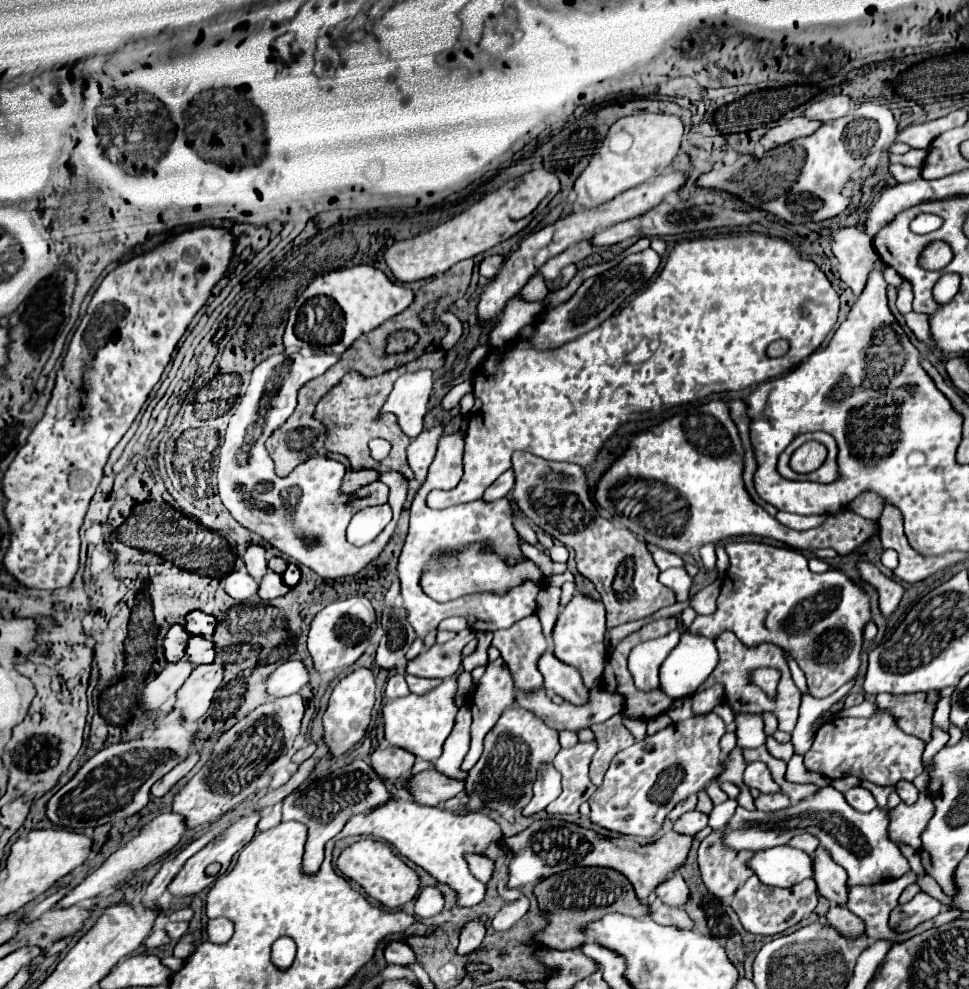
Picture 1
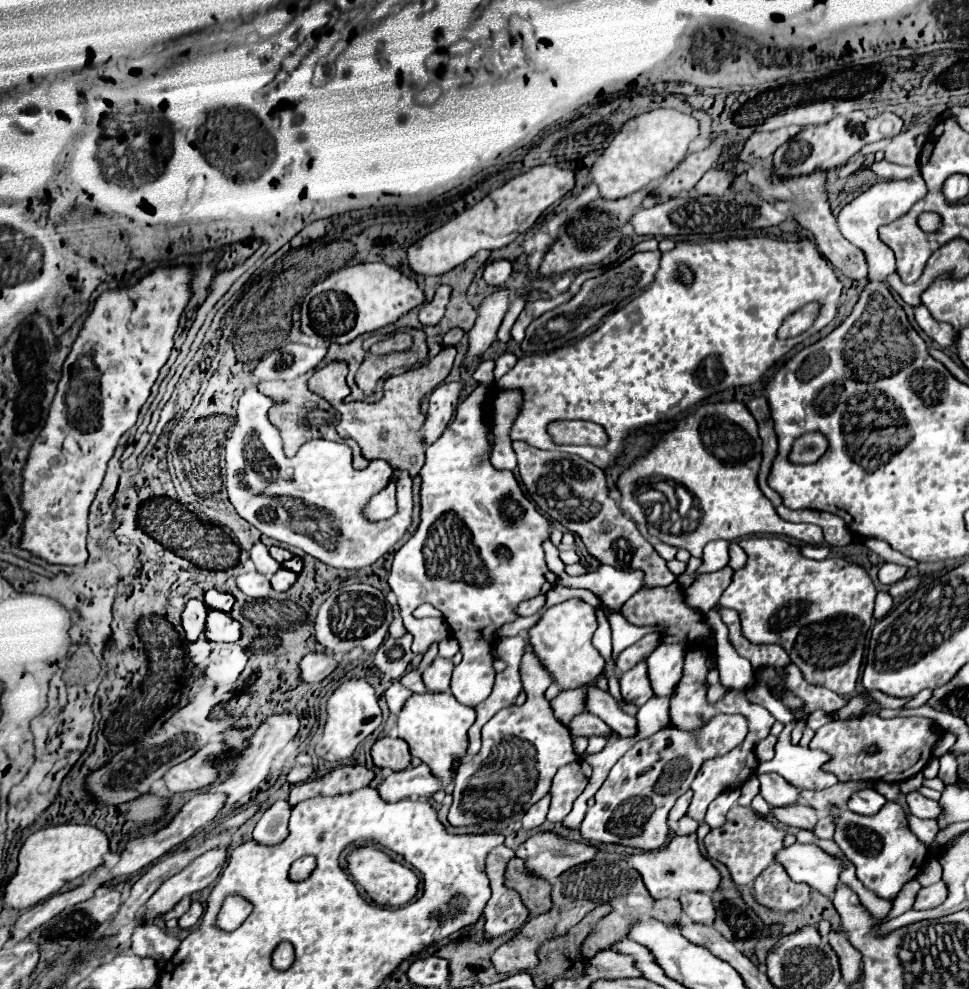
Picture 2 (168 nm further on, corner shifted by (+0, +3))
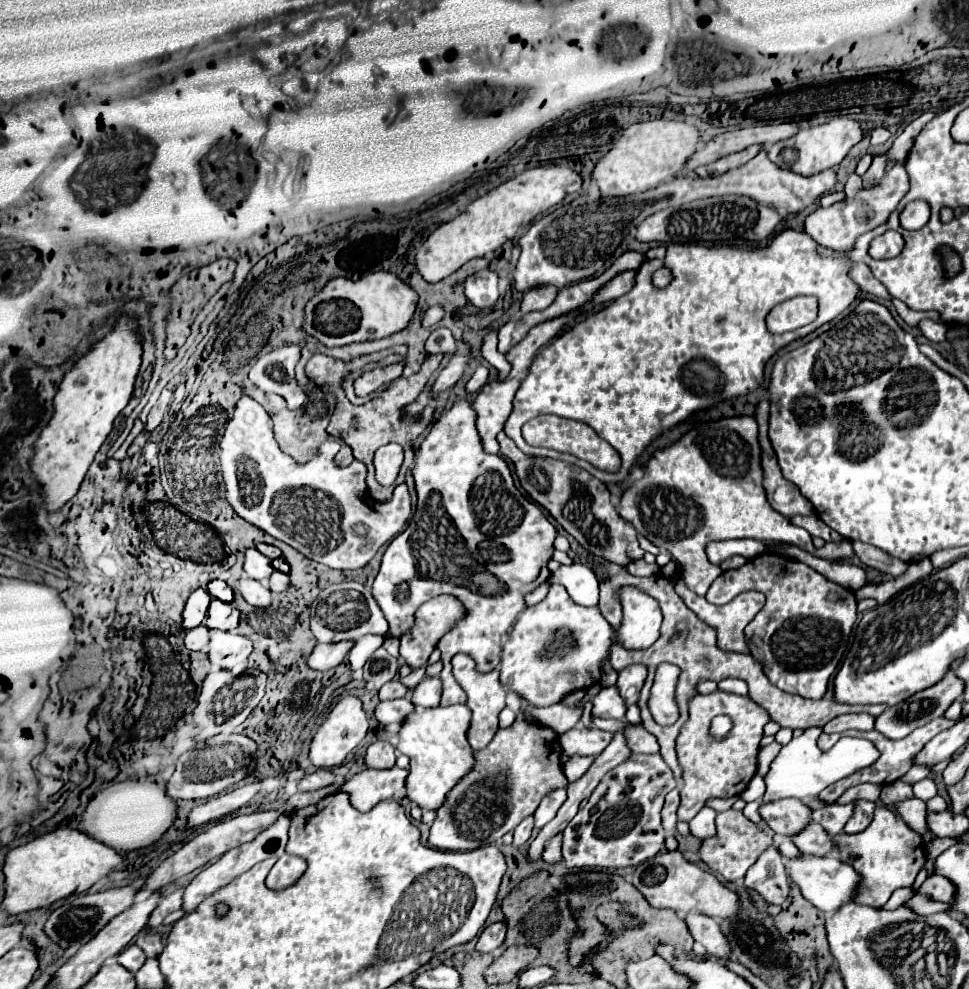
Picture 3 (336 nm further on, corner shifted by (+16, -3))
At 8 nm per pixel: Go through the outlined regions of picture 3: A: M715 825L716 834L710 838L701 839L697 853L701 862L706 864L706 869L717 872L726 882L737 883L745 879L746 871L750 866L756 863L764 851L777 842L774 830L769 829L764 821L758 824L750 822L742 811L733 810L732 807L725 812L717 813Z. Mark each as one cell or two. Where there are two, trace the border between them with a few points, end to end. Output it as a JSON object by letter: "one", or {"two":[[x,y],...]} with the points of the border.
{"A":"one"}

